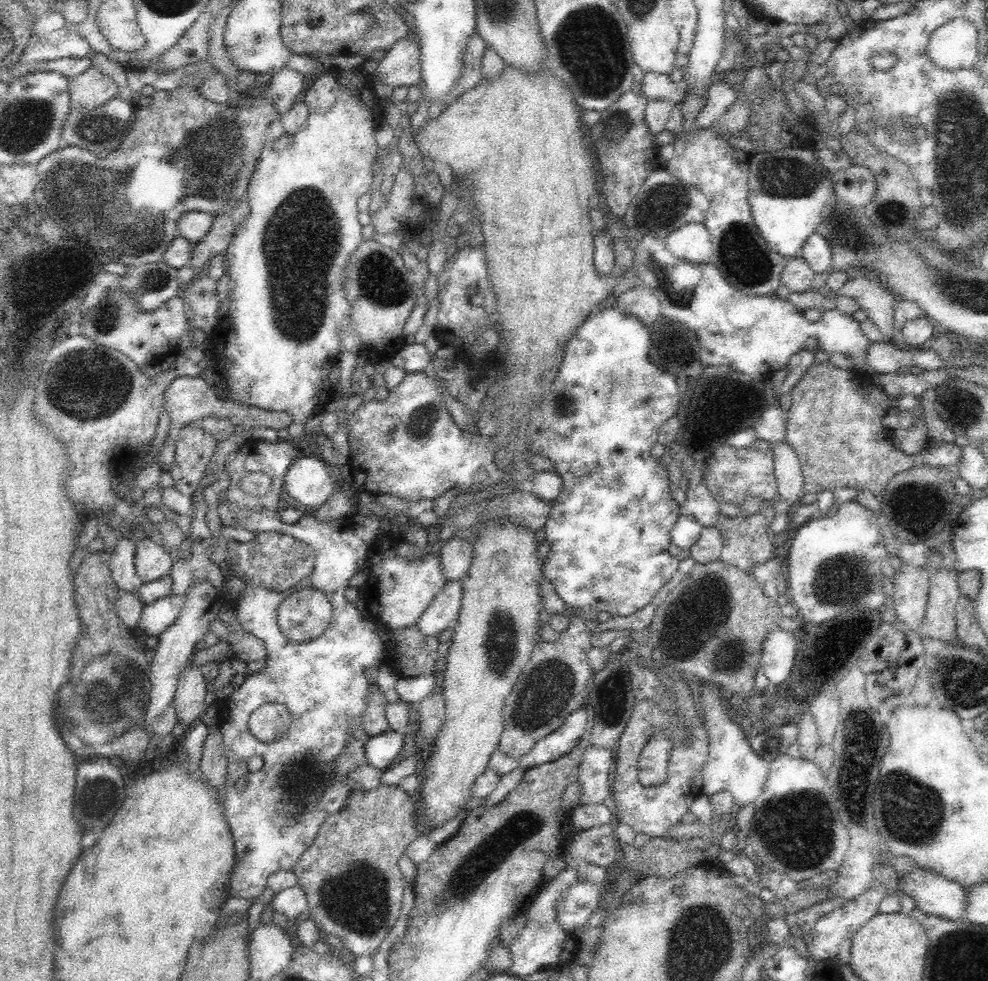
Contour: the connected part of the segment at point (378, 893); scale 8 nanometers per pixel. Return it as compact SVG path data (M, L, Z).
M381 783L368 792L352 790L344 806L325 819L313 843L291 867L307 896L310 918L318 923L319 928L340 938L343 946L338 952L341 954L372 956L399 917L405 877L398 869L398 860L408 845L420 835L412 815L413 803L414 799L398 785Z

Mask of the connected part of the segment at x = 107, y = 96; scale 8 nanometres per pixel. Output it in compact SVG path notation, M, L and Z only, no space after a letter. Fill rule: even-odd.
M93 66L69 79L72 109L93 109L106 104L117 94L116 81Z

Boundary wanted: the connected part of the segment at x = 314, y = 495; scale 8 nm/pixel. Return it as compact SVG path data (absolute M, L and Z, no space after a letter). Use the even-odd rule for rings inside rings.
M296 458L286 471L287 493L308 508L318 508L334 491L335 479L318 458Z

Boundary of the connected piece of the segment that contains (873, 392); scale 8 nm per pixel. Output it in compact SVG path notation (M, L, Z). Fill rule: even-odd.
M830 361L824 363L814 363L802 375L802 378L792 387L790 392L792 407L787 411L786 418L786 434L785 441L792 445L796 451L798 458L801 462L801 469L804 475L802 492L798 498L802 498L805 494L820 494L824 490L833 491L838 487L850 487L860 491L868 491L874 496L878 497L879 494L886 488L886 485L900 472L910 470L910 468L919 465L919 459L915 455L908 456L895 447L895 444L890 439L891 429L885 424L887 413L892 408L892 396L886 394L880 387L873 383L873 379L869 374L864 371L857 370L856 368L836 368Z

